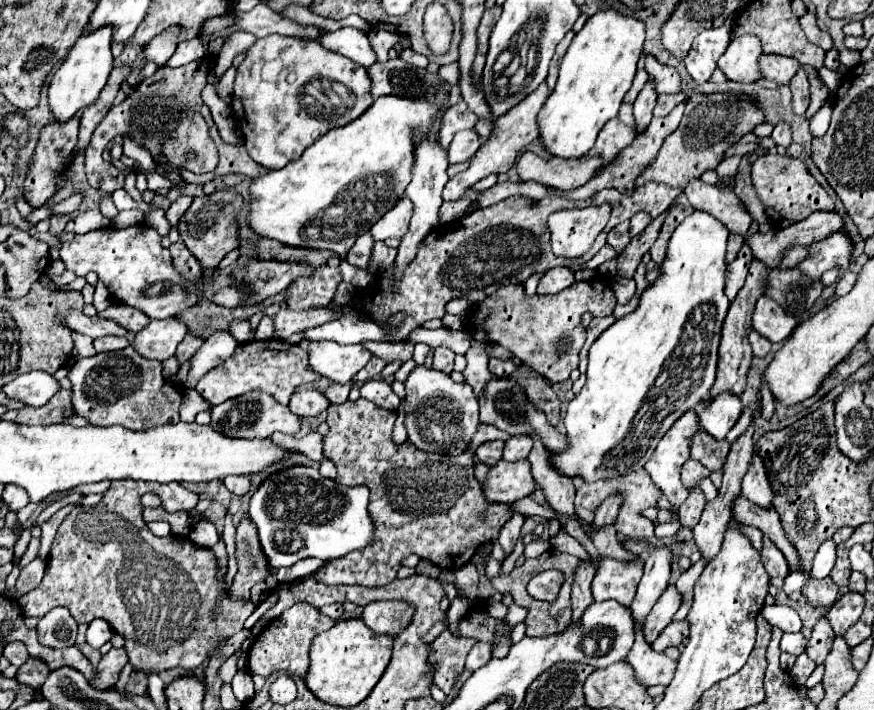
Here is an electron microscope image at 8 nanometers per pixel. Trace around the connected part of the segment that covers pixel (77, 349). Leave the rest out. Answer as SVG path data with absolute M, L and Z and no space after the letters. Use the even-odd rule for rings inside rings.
M72 332L72 342L74 342L74 348L72 348L72 356L74 358L86 358L86 356L94 356L96 350L92 346L92 338L84 336L84 334L76 334Z

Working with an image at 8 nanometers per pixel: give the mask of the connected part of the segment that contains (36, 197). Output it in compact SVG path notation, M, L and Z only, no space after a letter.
M68 120L68 124L64 124L64 128L60 128L60 124L48 124L46 128L42 128L40 132L40 140L36 144L34 156L28 164L28 172L26 172L26 182L24 182L24 198L32 208L40 208L44 206L60 188L62 188L62 178L60 174L66 172L66 168L70 166L70 162L58 162L62 158L70 158L76 142L78 142L78 120Z

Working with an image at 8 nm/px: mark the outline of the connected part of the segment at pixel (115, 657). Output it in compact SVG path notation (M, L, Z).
M120 648L120 650L110 650L106 656L102 656L100 664L96 666L94 674L96 678L90 680L90 686L96 688L96 690L110 690L114 688L114 684L118 682L118 676L120 676L120 670L122 666L128 662L128 656L126 656L126 650Z

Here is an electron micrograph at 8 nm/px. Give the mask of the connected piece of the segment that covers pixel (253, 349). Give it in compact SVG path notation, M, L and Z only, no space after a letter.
M252 340L248 344L238 344L238 348L234 350L234 354L228 360L224 360L216 368L212 368L206 376L200 378L200 382L196 384L196 392L210 406L218 406L230 398L236 398L250 390L268 392L270 396L280 400L280 404L288 404L292 392L298 386L320 378L320 376L308 372L306 356L308 356L306 350L300 348L298 344L284 344L278 340L266 340L266 342Z

